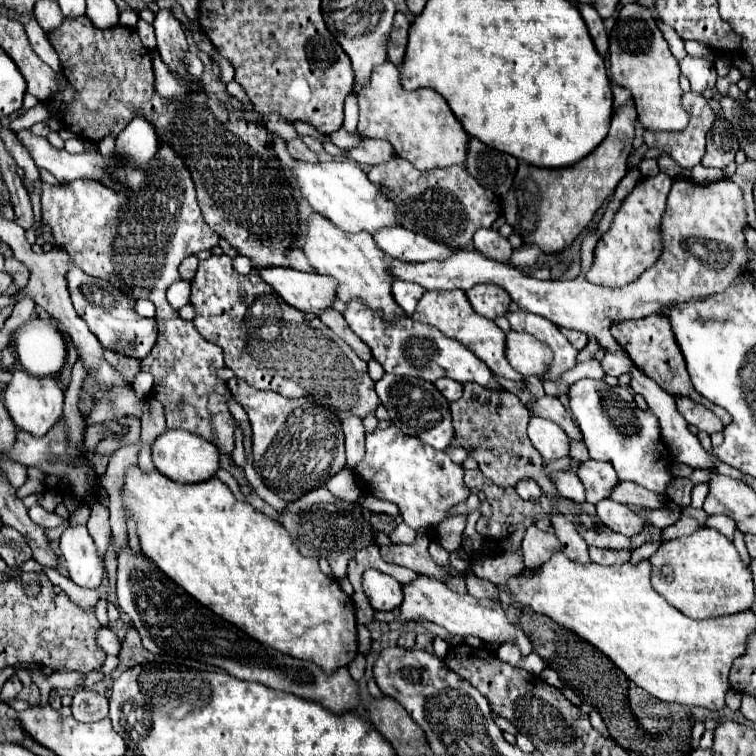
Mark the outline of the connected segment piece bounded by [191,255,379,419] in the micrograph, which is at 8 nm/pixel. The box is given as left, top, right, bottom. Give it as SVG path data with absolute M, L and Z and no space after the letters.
M211 255L209 259L199 261L197 273L191 281L191 305L195 307L195 329L207 341L223 349L225 365L251 387L275 391L283 397L299 397L301 385L317 403L331 407L339 415L359 415L361 419L377 409L379 397L375 393L375 383L367 373L367 363L361 361L343 339L339 339L329 327L325 327L317 319L317 315L309 315L285 305L285 301L265 281L261 281L257 273L251 273L247 277L239 275L233 269L231 257Z

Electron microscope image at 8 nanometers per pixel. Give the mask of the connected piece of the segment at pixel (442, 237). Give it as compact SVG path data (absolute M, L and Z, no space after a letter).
M401 157L371 167L367 177L381 187L381 193L397 207L397 223L453 249L471 245L477 229L489 229L501 213L501 201L493 191L483 189L463 165L419 171Z

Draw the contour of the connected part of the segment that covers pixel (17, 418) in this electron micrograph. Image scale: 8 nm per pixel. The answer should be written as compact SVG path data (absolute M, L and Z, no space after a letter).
M17 369L13 371L11 383L3 391L3 405L19 429L41 437L63 415L63 391L59 389L55 377L33 377L27 371Z

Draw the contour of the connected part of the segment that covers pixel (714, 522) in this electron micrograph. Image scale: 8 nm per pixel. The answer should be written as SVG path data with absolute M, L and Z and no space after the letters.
M711 515L705 521L707 527L717 529L719 533L723 533L727 539L733 539L733 531L735 531L735 521L731 521L731 517L727 515Z

